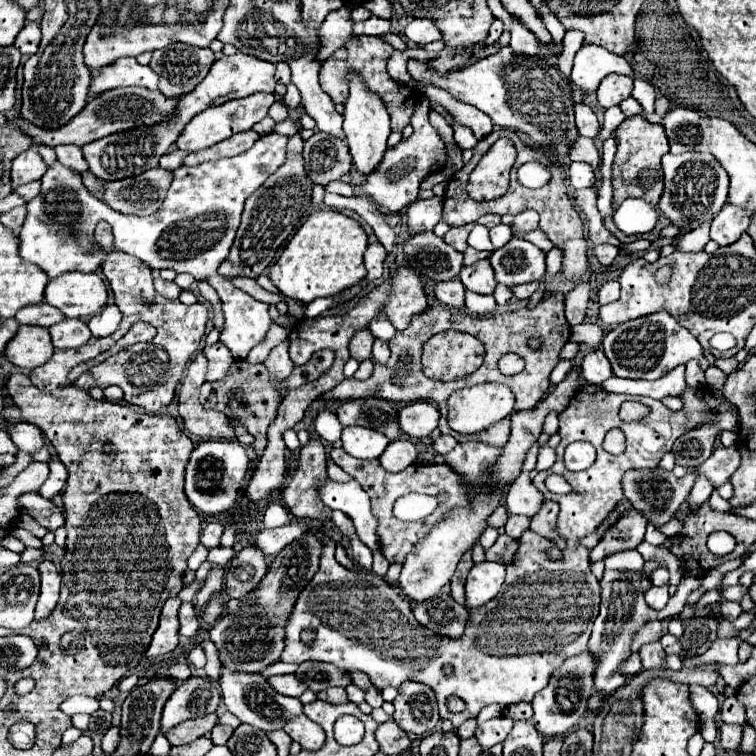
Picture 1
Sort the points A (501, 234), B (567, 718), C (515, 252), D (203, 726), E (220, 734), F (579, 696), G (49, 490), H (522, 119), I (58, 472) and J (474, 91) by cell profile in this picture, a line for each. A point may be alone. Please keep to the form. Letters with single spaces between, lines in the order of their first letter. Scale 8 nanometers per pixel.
A
B F
C
D
E
G I
H J

